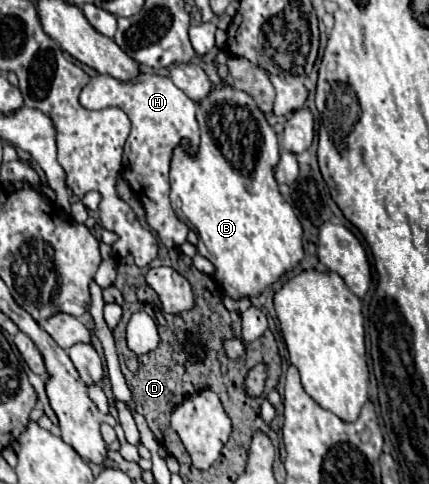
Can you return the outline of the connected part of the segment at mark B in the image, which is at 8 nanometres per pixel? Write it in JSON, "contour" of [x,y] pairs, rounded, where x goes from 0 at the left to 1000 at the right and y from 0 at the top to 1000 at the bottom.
{"contour":[[[515,178],[515,182],[501,182],[492,190],[492,198],[473,211],[473,215],[459,215],[459,248],[464,248],[464,264],[469,264],[469,302],[464,302],[464,318],[455,326],[441,326],[431,314],[427,314],[427,302],[417,302],[408,314],[403,314],[403,335],[399,335],[394,368],[399,376],[396,409],[401,428],[406,434],[422,434],[436,448],[415,448],[429,455],[445,475],[462,483],[464,479],[464,504],[459,504],[459,517],[469,529],[478,529],[497,550],[501,550],[501,566],[506,566],[506,579],[520,595],[520,603],[543,616],[543,620],[566,620],[566,616],[594,616],[594,612],[608,612],[632,587],[641,587],[660,566],[678,562],[692,554],[692,545],[706,537],[711,521],[706,521],[706,471],[702,471],[702,459],[692,455],[678,421],[655,405],[650,388],[646,388],[646,372],[641,372],[641,343],[650,339],[650,298],[646,298],[646,281],[636,273],[636,264],[622,256],[613,231],[604,231],[604,223],[594,223],[585,198],[576,198],[571,190],[557,190],[538,178]]]}

